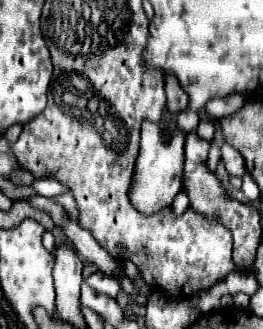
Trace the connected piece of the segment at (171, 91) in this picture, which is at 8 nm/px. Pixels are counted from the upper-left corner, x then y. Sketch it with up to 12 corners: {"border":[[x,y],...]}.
{"border":[[171,73],[165,75],[167,109],[187,109],[189,97]]}

